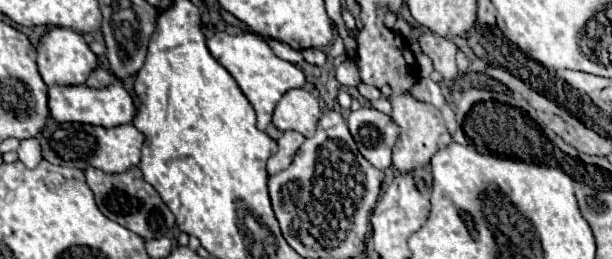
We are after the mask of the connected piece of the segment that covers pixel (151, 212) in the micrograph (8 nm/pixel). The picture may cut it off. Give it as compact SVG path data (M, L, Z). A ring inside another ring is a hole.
M88 167L86 169L86 183L94 191L98 209L112 221L124 225L126 229L134 231L142 239L156 239L164 237L174 227L174 215L156 193L156 189L144 181L142 171L138 167L128 169L126 173L104 173L100 169Z

